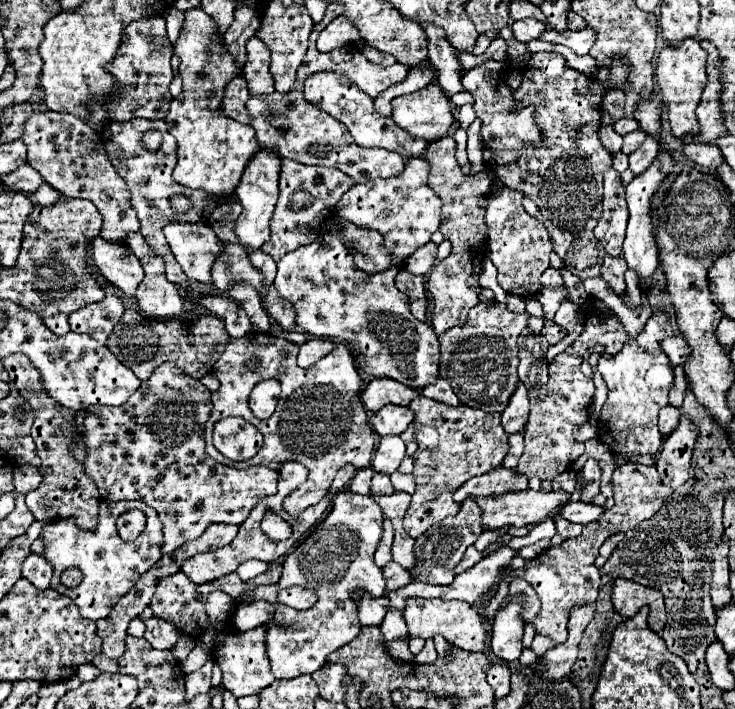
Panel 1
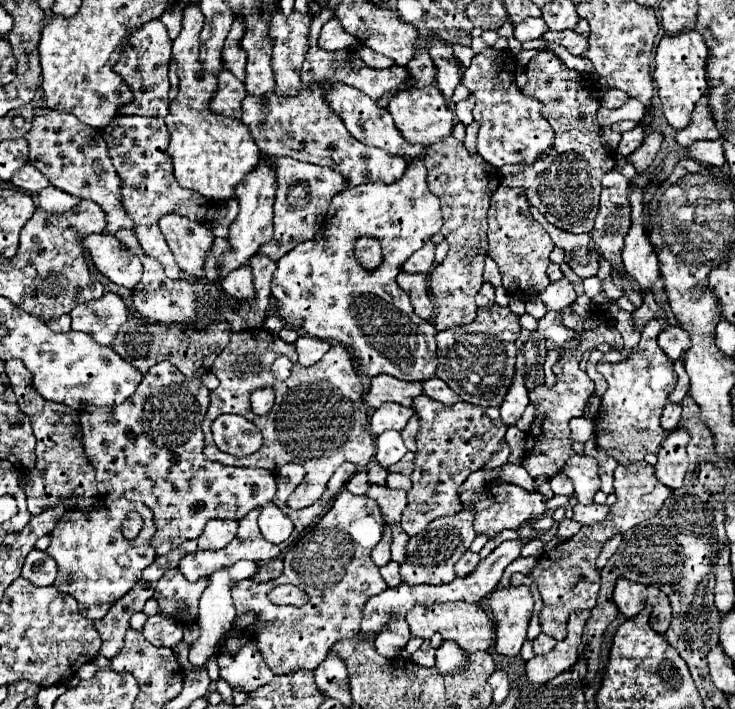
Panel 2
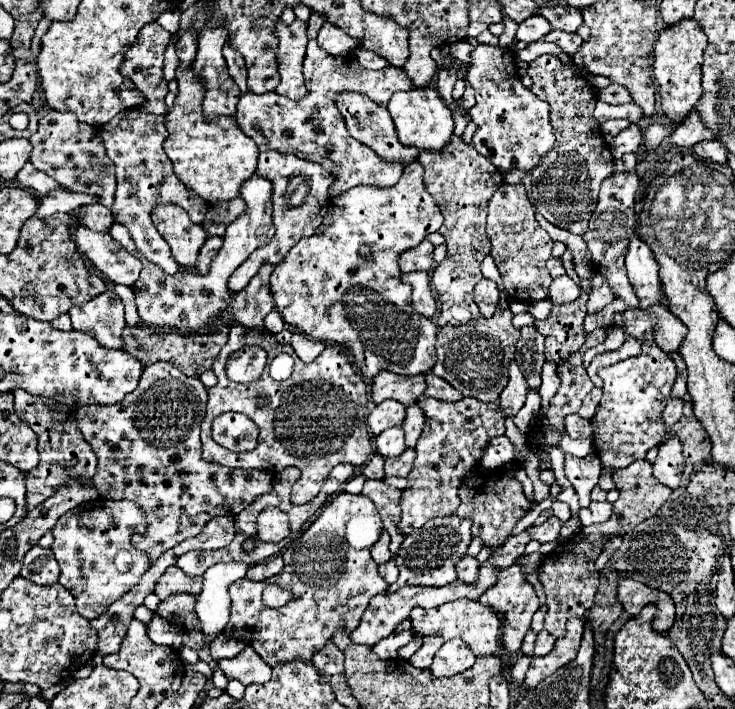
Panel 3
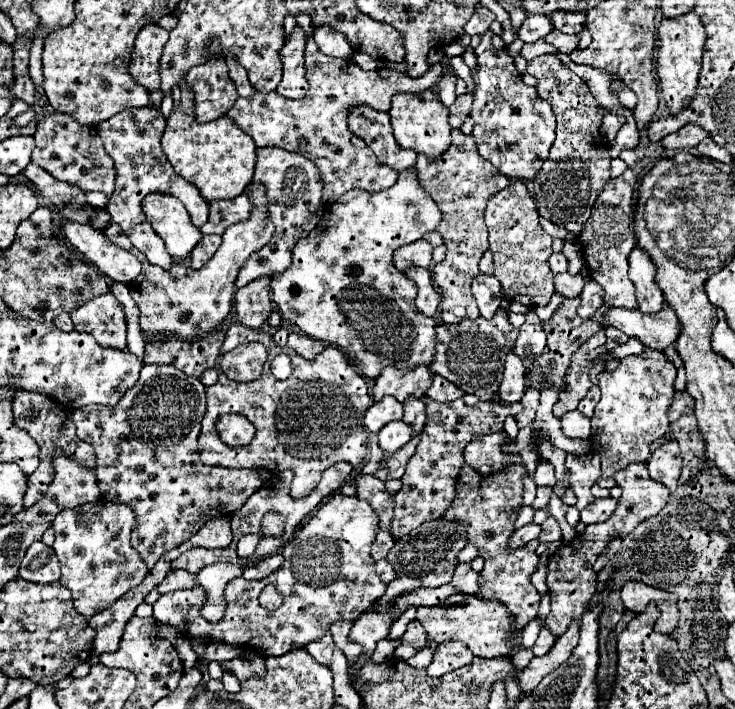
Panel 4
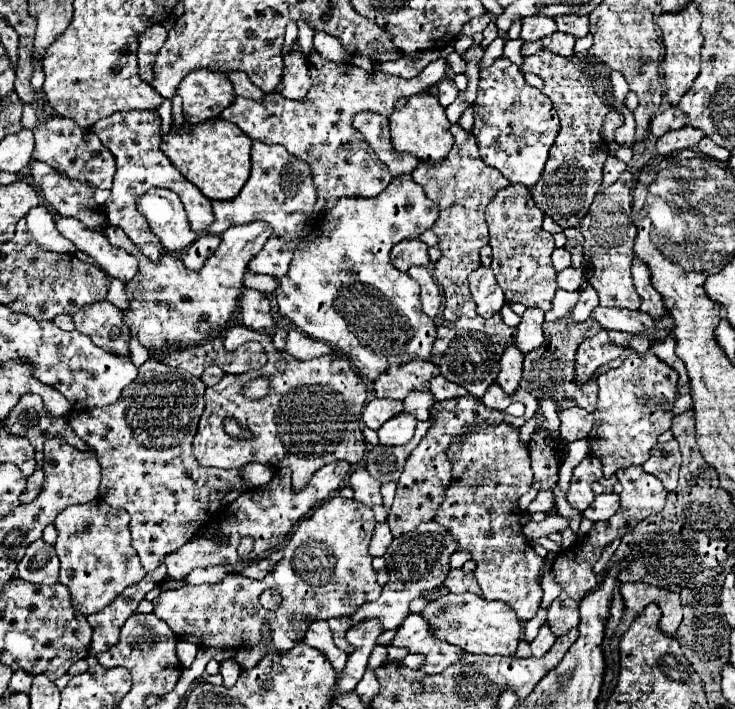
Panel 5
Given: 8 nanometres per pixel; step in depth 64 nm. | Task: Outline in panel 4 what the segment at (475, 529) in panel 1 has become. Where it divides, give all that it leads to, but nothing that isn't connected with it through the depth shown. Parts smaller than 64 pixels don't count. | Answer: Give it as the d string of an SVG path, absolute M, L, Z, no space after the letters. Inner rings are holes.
M438 518L434 522L424 522L420 528L396 540L394 548L388 554L388 562L394 564L398 578L392 580L386 588L386 594L378 600L378 612L388 612L388 604L394 602L396 596L420 588L420 586L442 586L452 580L458 552L468 544L464 540L464 524L452 522L446 518Z

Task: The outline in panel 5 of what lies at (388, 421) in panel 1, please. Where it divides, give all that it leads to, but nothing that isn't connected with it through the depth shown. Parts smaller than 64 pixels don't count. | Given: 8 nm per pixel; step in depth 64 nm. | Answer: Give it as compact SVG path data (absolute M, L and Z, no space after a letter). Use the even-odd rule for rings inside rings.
M376 398L376 400L366 404L362 420L368 428L378 430L386 420L390 420L392 416L398 416L402 410L404 410L404 406L398 400L392 400L392 398L380 398L378 400Z

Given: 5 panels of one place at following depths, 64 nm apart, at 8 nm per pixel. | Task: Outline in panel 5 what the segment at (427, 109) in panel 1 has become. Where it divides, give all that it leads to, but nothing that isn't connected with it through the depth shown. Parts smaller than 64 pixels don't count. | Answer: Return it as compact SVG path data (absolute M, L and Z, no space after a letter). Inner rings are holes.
M428 92L396 100L394 112L390 114L390 132L396 152L414 154L418 160L428 160L428 162L444 160L454 144L450 134L450 122L444 114L444 106L440 106L436 96Z

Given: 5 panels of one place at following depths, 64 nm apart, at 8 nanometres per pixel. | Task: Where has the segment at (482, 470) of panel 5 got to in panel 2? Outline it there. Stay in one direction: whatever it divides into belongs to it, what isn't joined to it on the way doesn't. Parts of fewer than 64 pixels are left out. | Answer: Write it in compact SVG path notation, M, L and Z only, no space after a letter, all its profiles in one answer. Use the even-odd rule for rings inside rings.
M490 486L480 494L468 494L466 498L460 498L464 506L474 506L476 508L476 522L474 528L478 534L486 534L488 538L494 538L498 532L506 528L520 528L528 520L536 520L546 512L546 502L540 492L532 490L522 490L520 486ZM526 586L496 590L492 596L486 596L482 602L492 612L496 622L494 648L504 656L518 656L526 640L526 630L530 614L534 608L532 594Z

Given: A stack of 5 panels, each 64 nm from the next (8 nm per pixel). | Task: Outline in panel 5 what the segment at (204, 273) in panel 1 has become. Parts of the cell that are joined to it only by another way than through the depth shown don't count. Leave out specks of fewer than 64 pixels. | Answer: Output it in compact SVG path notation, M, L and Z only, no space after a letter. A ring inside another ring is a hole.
M152 188L138 198L136 206L166 250L182 252L198 238L188 224L180 198L172 190Z

